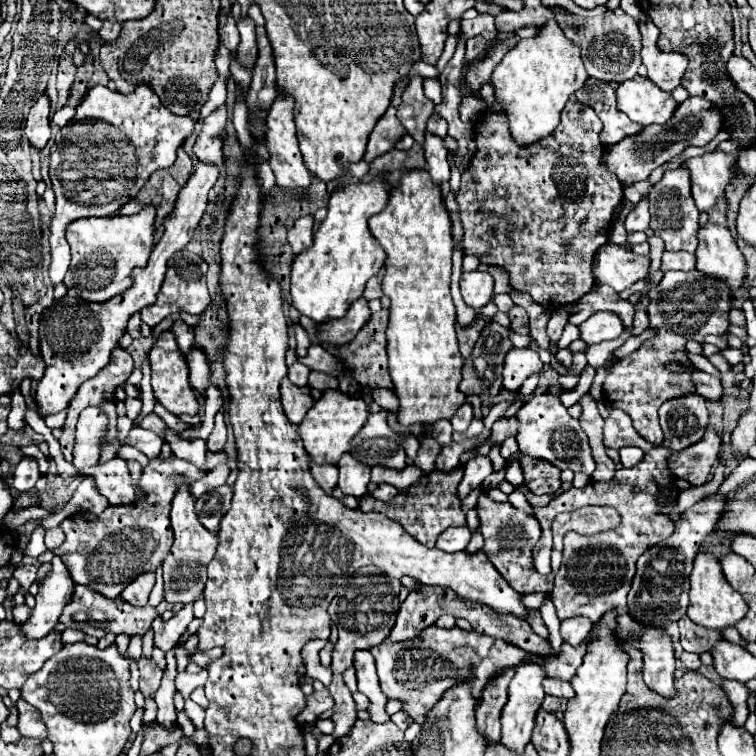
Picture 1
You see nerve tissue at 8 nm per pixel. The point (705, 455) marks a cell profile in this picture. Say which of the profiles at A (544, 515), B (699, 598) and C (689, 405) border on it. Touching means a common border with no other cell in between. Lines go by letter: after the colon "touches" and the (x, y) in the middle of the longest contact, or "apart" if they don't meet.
A: touches (670, 468)
B: apart
C: touches (691, 444)

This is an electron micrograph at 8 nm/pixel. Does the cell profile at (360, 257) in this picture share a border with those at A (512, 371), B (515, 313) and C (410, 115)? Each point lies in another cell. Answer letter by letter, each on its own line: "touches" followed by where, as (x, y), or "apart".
A: apart
B: apart
C: apart

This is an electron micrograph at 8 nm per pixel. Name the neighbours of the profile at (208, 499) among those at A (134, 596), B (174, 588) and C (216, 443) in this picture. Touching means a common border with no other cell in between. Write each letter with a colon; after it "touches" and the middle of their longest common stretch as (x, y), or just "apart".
A: apart
B: touches (200, 520)
C: apart

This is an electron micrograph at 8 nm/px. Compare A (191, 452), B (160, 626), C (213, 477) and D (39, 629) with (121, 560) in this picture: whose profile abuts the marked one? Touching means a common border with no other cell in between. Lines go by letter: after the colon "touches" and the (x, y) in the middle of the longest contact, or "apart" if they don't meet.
A: touches (189, 462)
B: apart
C: touches (198, 479)
D: touches (66, 567)

